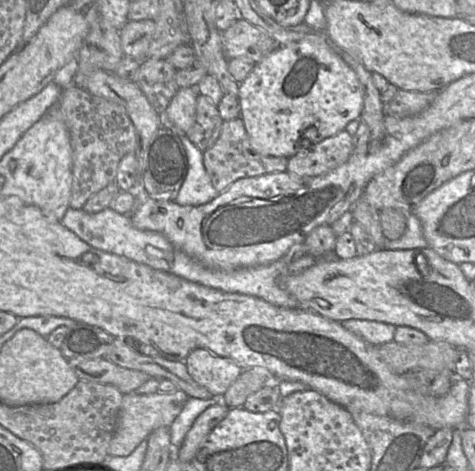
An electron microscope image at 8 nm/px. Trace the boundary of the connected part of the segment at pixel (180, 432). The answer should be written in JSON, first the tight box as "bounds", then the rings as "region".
{"bounds":[169,397,220,448],"region":[[[188,397],[183,409],[169,427],[170,442],[173,448],[178,448],[193,425],[196,418],[207,408],[220,401],[220,399],[198,399]]]}

